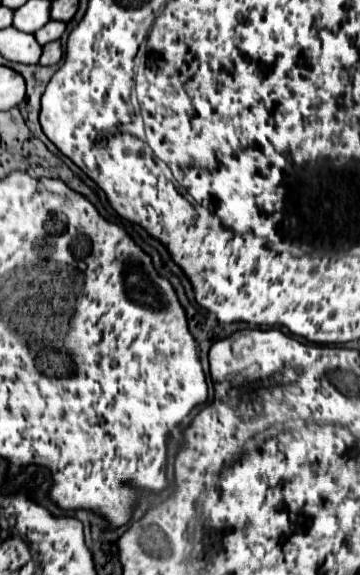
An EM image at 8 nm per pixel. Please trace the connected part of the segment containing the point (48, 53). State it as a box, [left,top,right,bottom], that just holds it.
[41,41,63,65]

